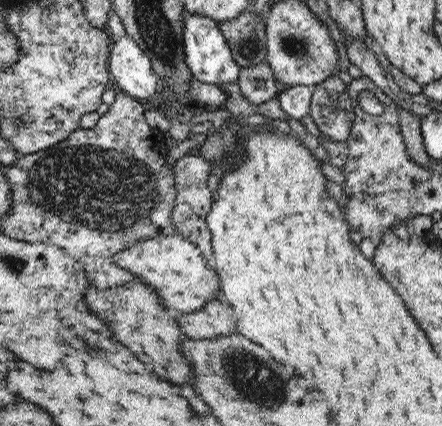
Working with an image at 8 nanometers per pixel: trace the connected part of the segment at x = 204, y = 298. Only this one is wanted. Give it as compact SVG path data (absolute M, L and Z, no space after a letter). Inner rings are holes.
M176 234L142 239L120 249L116 255L112 255L112 260L116 266L128 270L137 280L152 288L162 307L174 308L178 312L196 311L214 299L220 291L220 280L216 272L206 264L200 250Z

